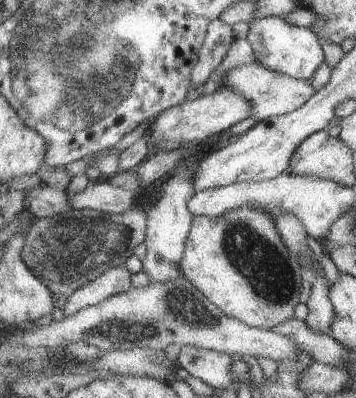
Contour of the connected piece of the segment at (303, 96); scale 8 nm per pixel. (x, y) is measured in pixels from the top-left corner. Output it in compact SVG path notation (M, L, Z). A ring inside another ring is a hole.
M258 61L230 71L224 84L232 87L251 101L252 105L255 106L252 117L258 121L265 121L273 116L294 112L303 107L316 93L310 80L297 79L270 70Z

